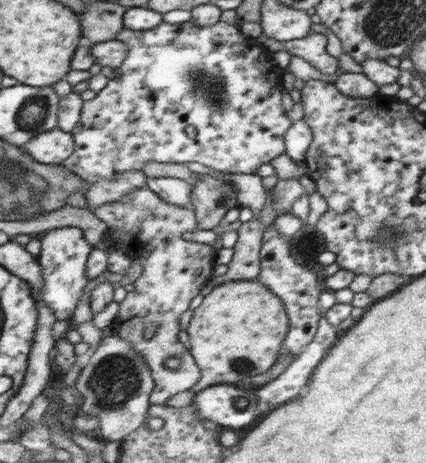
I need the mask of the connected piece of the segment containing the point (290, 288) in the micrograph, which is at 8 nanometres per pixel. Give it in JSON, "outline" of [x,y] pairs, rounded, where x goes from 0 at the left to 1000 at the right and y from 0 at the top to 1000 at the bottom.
{"outline":[[[638,486],[629,490],[613,544],[617,579],[613,579],[613,592],[603,605],[622,611],[636,629],[660,641],[660,648],[667,648],[681,691],[681,711],[674,734],[669,734],[669,752],[660,756],[660,769],[683,765],[683,769],[697,771],[742,728],[756,689],[749,663],[749,639],[754,639],[756,629],[749,622],[749,596],[739,587],[730,587],[725,579],[697,570],[692,557],[683,557],[678,525],[683,525],[683,514],[664,510]]]}

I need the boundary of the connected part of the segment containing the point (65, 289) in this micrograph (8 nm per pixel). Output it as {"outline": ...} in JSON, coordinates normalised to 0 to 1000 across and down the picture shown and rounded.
{"outline":[[[138,490],[103,505],[89,551],[101,587],[101,609],[106,609],[96,644],[129,674],[134,691],[167,698],[167,687],[181,670],[181,657],[190,652],[200,622],[209,613],[207,562],[216,540],[216,529],[202,516],[197,497],[185,490]]]}

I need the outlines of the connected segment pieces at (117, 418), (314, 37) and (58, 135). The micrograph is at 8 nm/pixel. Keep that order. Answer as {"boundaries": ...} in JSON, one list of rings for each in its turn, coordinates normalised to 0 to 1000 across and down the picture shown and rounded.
{"boundaries":[[[[251,706],[235,745],[192,799],[171,814],[176,838],[192,853],[183,892],[228,898],[239,946],[261,961],[286,955],[336,922],[354,898],[359,873],[352,864],[366,823],[340,773],[312,752],[308,739],[289,734],[275,713]]],[[[735,71],[711,84],[667,93],[669,108],[730,136],[758,160],[786,160],[796,147],[796,130],[768,112],[768,78]]],[[[134,276],[87,292],[63,307],[59,324],[87,348],[143,356],[176,328],[176,300],[167,287]]]]}

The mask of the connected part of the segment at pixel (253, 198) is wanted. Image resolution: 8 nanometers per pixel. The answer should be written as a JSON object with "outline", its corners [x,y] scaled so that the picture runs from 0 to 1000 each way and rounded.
{"outline":[[[542,374],[533,389],[542,389],[538,402],[561,415],[566,445],[585,447],[596,460],[594,471],[608,475],[613,458],[627,441],[627,408],[617,406],[617,382],[601,376]]]}

